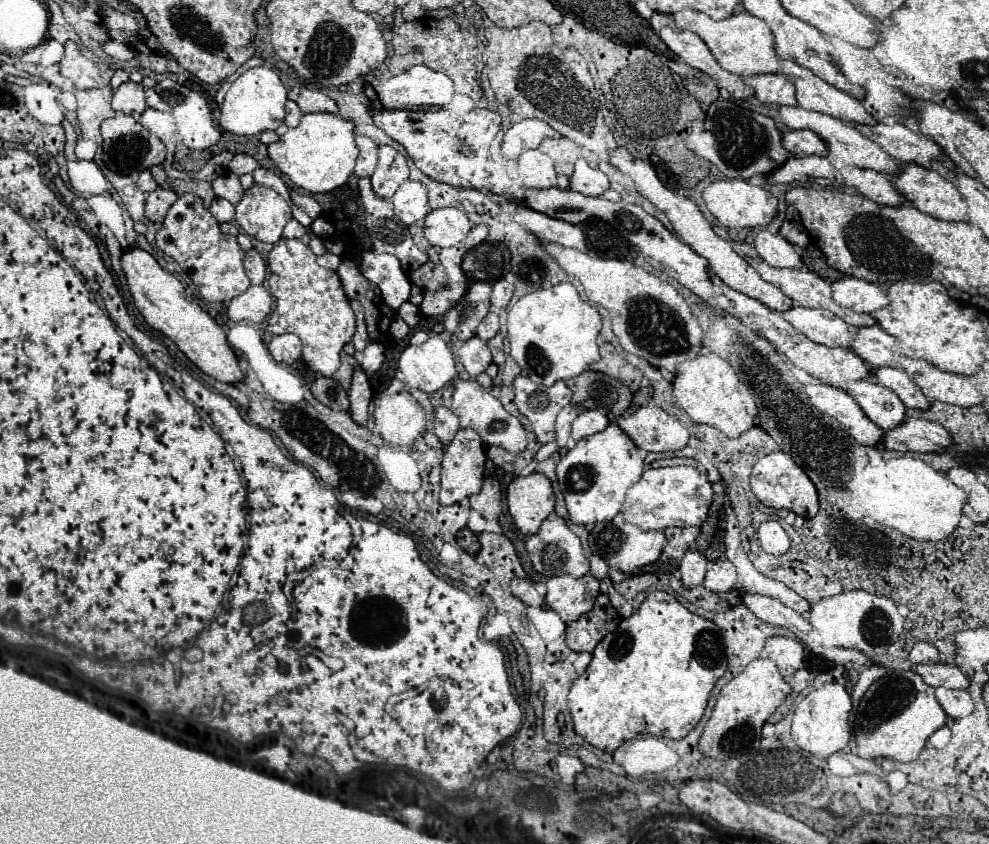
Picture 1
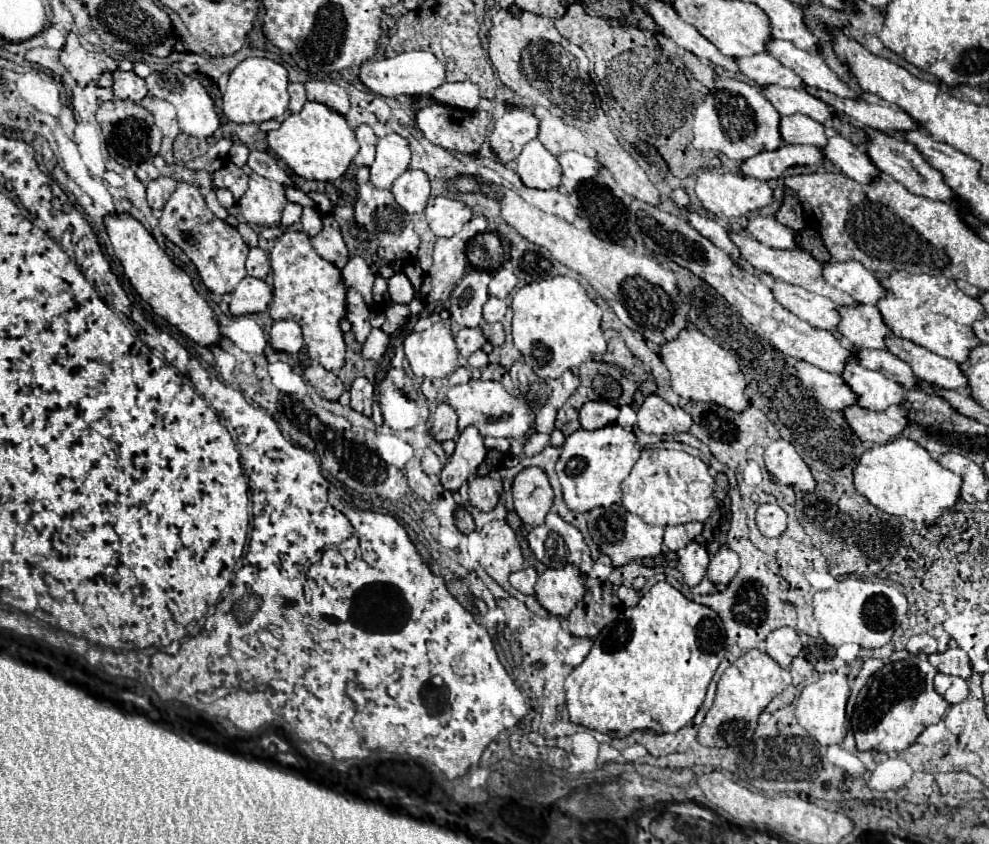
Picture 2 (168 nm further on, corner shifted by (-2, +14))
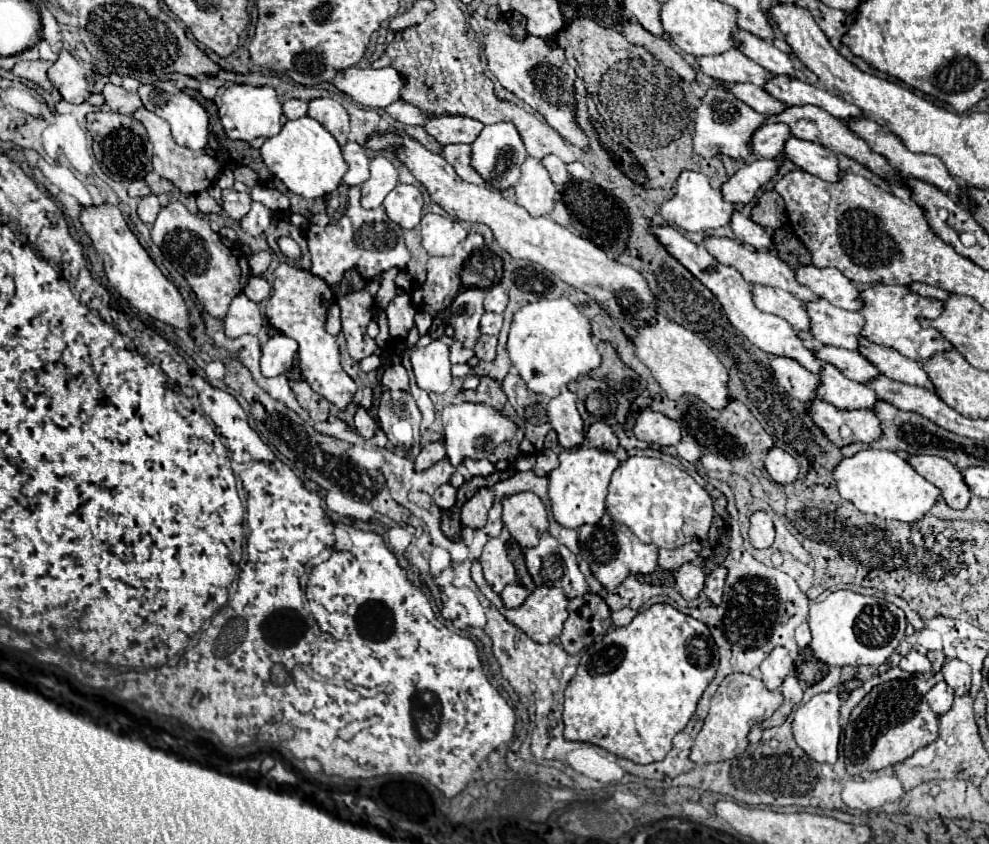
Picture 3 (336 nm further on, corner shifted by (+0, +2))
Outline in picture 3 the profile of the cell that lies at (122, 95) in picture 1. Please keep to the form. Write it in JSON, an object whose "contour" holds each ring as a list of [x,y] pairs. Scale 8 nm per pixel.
{"contour":[[[105,84],[103,88],[103,98],[105,98],[105,104],[113,110],[113,112],[119,112],[119,114],[133,114],[137,108],[141,108],[141,100],[137,94],[129,94],[125,92],[121,86],[113,86],[113,84]]]}

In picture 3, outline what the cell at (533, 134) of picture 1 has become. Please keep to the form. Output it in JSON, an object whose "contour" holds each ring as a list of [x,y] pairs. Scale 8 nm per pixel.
{"contour":[[[497,122],[497,124],[489,124],[481,130],[479,138],[471,144],[471,166],[473,170],[495,190],[503,192],[507,188],[511,188],[521,174],[521,164],[527,158],[523,140],[519,136],[519,132],[515,130],[515,126],[511,122]]]}

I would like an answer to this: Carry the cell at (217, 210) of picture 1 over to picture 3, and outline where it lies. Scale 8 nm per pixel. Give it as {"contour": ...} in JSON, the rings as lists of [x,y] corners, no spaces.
{"contour":[[[203,190],[197,194],[197,208],[203,212],[203,214],[219,214],[221,212],[221,206],[215,204],[215,200]]]}

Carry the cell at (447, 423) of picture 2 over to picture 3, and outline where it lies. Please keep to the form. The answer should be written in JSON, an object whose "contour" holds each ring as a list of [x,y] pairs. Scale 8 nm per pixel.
{"contour":[[[433,442],[433,444],[427,444],[419,456],[415,458],[415,472],[423,472],[427,468],[431,468],[433,464],[437,464],[439,460],[445,458],[445,444],[443,442]]]}

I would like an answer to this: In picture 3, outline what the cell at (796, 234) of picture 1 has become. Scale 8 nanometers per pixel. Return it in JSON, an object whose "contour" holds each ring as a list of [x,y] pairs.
{"contour":[[[763,192],[759,196],[757,206],[751,210],[751,220],[757,222],[759,226],[765,226],[767,230],[775,230],[783,224],[785,220],[785,204],[781,200],[781,196],[773,194],[773,192]]]}

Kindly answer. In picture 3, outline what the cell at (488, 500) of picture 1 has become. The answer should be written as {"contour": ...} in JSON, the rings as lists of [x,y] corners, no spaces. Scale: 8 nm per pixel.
{"contour":[[[481,488],[475,492],[471,500],[467,500],[461,508],[461,524],[469,528],[483,528],[487,522],[487,512],[493,506],[495,494],[489,488]]]}

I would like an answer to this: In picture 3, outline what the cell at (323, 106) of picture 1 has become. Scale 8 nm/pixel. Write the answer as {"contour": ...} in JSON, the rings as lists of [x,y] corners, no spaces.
{"contour":[[[331,98],[311,100],[309,102],[309,116],[313,120],[317,120],[323,128],[327,128],[341,146],[347,144],[349,114],[337,100],[331,100]]]}

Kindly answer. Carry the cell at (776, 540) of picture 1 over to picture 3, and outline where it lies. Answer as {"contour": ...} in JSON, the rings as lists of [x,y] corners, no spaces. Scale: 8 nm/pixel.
{"contour":[[[755,512],[751,516],[751,526],[749,526],[749,540],[753,548],[769,548],[775,540],[775,528],[767,512]]]}

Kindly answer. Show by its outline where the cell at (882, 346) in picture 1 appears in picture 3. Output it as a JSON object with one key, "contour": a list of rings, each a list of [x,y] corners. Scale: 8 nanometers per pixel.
{"contour":[[[817,298],[815,302],[805,302],[803,308],[811,318],[811,334],[815,340],[819,340],[821,344],[857,350],[861,328],[865,324],[859,312],[837,308],[823,298]]]}

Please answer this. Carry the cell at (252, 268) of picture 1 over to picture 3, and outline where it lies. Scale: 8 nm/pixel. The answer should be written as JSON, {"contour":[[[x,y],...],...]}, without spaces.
{"contour":[[[251,276],[249,278],[249,284],[245,286],[243,294],[253,300],[253,302],[263,302],[269,294],[271,294],[271,284],[265,280],[265,278],[259,278],[259,276]]]}

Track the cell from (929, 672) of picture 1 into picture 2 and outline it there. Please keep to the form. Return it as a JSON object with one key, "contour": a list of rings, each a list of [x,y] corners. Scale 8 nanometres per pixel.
{"contour":[[[949,648],[943,654],[931,654],[929,662],[943,674],[949,676],[959,676],[959,678],[969,678],[973,674],[969,656],[961,648]]]}

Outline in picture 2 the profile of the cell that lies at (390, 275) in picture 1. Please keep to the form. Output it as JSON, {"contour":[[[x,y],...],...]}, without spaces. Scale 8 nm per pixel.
{"contour":[[[393,274],[389,278],[389,296],[393,302],[409,304],[413,294],[415,294],[415,290],[413,290],[413,286],[405,274]]]}

